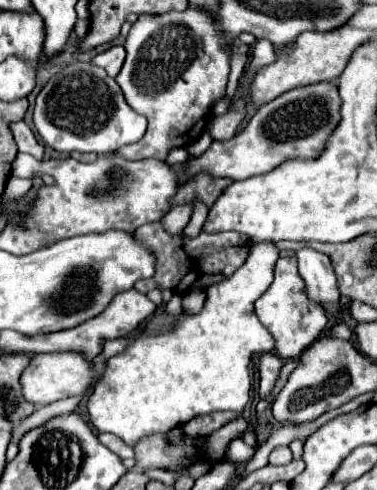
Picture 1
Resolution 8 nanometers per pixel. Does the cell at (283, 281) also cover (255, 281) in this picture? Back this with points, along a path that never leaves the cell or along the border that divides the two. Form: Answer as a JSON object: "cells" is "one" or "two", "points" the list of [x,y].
{"cells":"two","points":[[274,352],[276,349],[275,338],[268,328],[258,320],[254,310],[254,302],[272,284],[273,271],[280,256]]}

